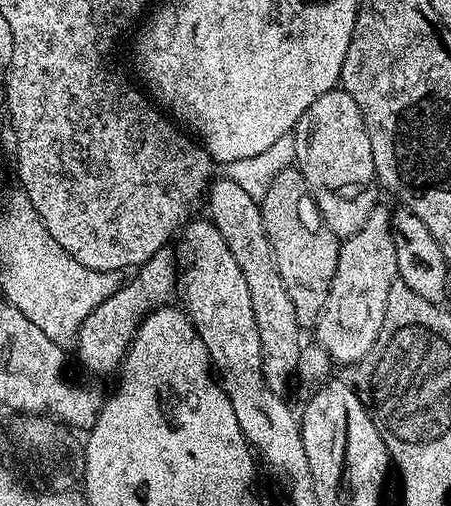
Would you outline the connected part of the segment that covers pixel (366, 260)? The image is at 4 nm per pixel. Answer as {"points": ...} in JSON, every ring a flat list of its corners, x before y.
{"points":[[384,204,376,205,370,212,366,224,362,224,362,228,358,228,358,232,354,232,340,243,336,275,328,288,328,299,324,305,324,310,314,327,315,341,332,357,333,363,349,362,349,364,355,364,360,362,370,352,370,348,382,328,382,316,386,316,388,293,394,283,398,281,396,272,398,256,394,252,392,215,393,211,387,210]]}

